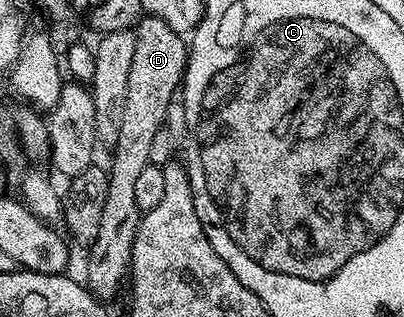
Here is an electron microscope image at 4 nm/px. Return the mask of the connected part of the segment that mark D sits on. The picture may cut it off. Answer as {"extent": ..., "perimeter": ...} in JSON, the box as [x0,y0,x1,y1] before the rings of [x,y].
{"extent":[84,17,188,301],"perimeter":[[[149,17],[143,18],[141,22],[137,24],[136,27],[136,38],[134,41],[134,56],[132,57],[132,69],[130,70],[130,76],[128,77],[128,89],[126,90],[124,96],[124,102],[120,108],[120,114],[122,114],[122,120],[118,123],[118,140],[114,143],[114,156],[110,159],[110,167],[108,166],[108,174],[110,180],[108,181],[108,198],[104,201],[104,214],[100,217],[100,233],[98,234],[98,240],[88,248],[88,254],[90,255],[86,259],[86,279],[84,278],[85,286],[88,288],[91,295],[99,301],[107,301],[118,291],[118,285],[121,283],[122,278],[125,280],[128,275],[128,268],[130,266],[130,254],[134,248],[134,235],[138,232],[138,225],[142,221],[144,214],[143,208],[138,208],[138,182],[142,179],[142,174],[145,173],[146,167],[151,166],[150,161],[150,150],[152,149],[152,140],[156,137],[158,131],[163,130],[164,123],[162,123],[162,118],[166,115],[166,110],[170,107],[170,102],[173,101],[174,95],[176,99],[176,92],[179,90],[180,84],[183,82],[184,76],[186,74],[186,65],[188,62],[188,43],[179,32],[175,31],[165,19],[161,17],[153,17],[154,19],[149,19]]]}

